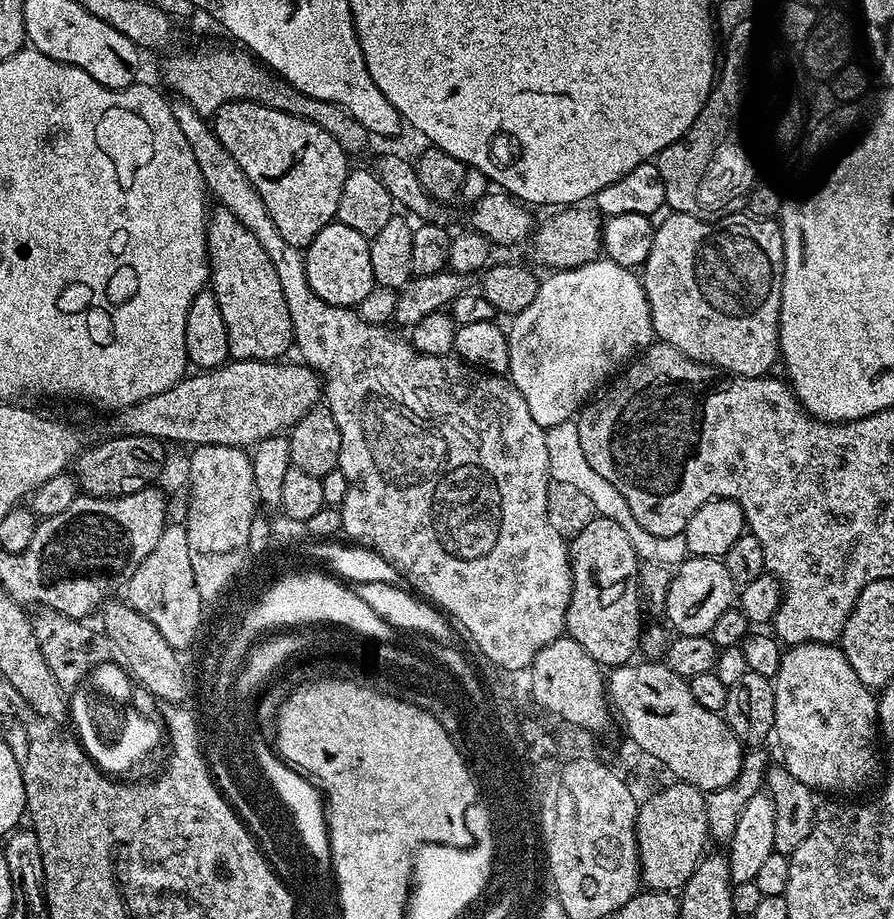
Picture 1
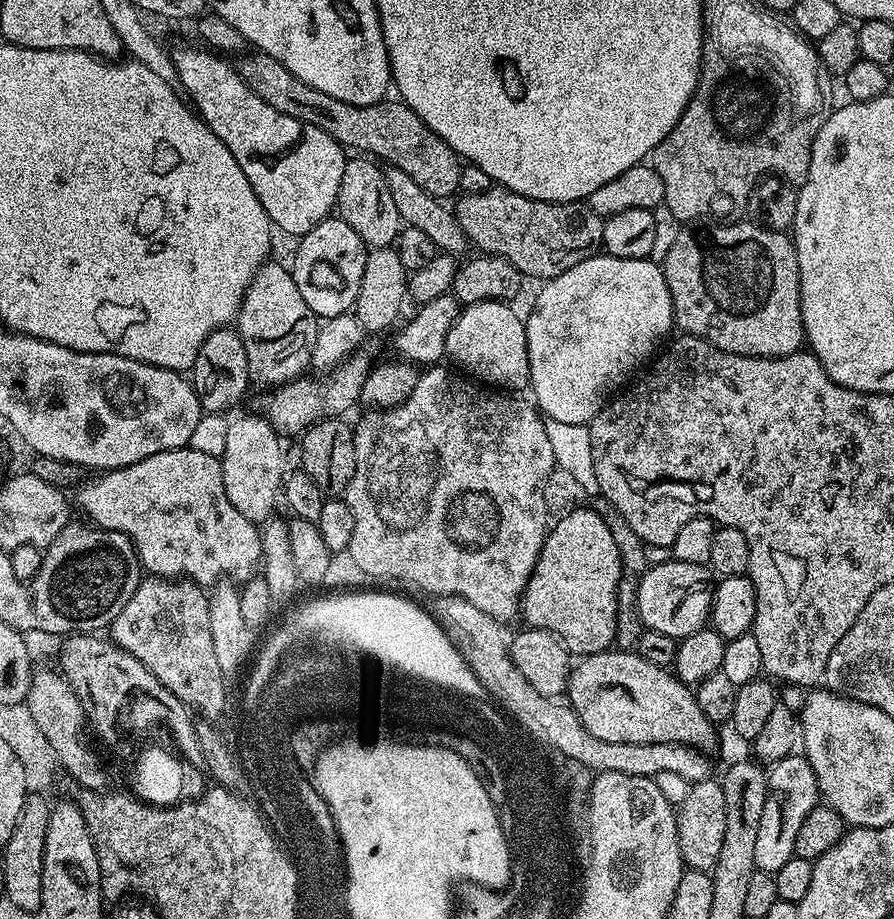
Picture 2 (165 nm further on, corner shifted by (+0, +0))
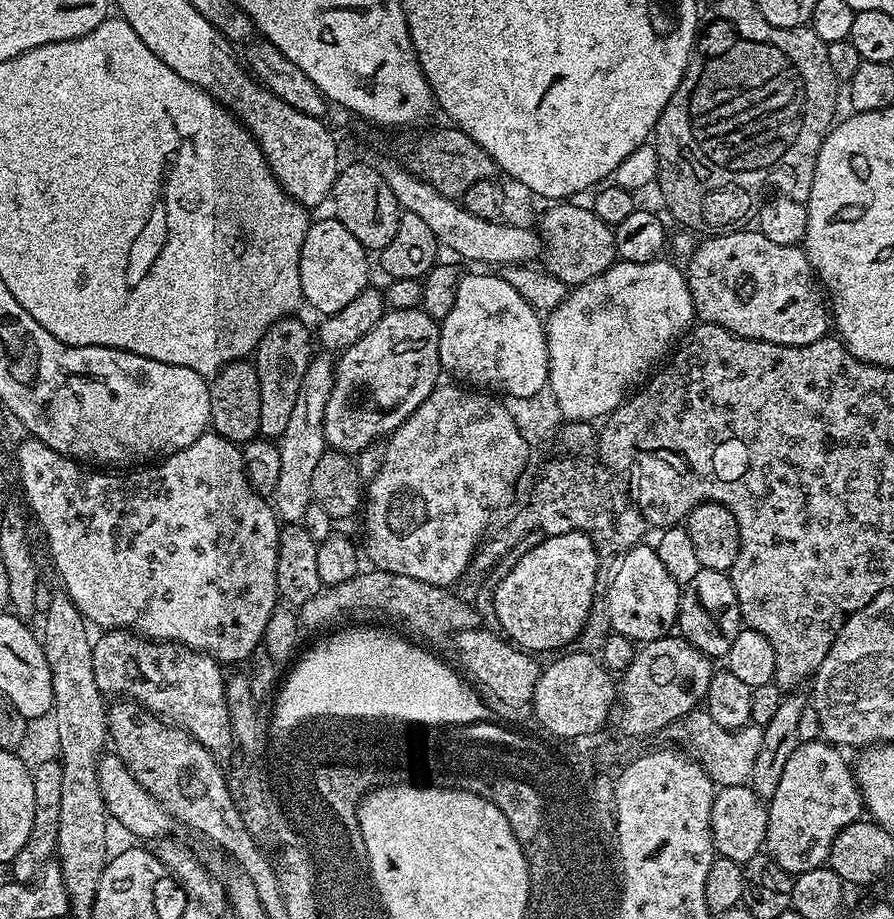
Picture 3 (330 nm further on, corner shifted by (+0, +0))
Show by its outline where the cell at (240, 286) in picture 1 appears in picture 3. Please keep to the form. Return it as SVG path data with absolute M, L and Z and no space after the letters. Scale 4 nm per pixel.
M297 318L275 320L262 334L254 353L254 363L258 374L258 386L262 394L262 418L260 419L260 436L278 438L286 430L286 422L290 422L290 410L294 410L294 402L298 402L298 386L302 386L302 374L306 374L306 366L314 355L314 336Z

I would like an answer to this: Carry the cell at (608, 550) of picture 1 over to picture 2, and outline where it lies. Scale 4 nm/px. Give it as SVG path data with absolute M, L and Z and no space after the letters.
M595 507L575 508L547 529L538 562L524 588L523 623L554 634L576 658L609 651L616 643L621 575L618 542L614 542L610 526L606 526Z

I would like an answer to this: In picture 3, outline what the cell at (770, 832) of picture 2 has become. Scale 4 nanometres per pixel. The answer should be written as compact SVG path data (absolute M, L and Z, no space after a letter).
M823 739L803 741L790 754L786 767L782 770L782 779L778 781L778 790L767 801L768 829L766 830L766 852L772 856L782 870L795 874L814 870L827 865L828 855L837 834L855 820L861 819L862 801L860 787L856 785L856 773L851 763L844 761L839 747Z

